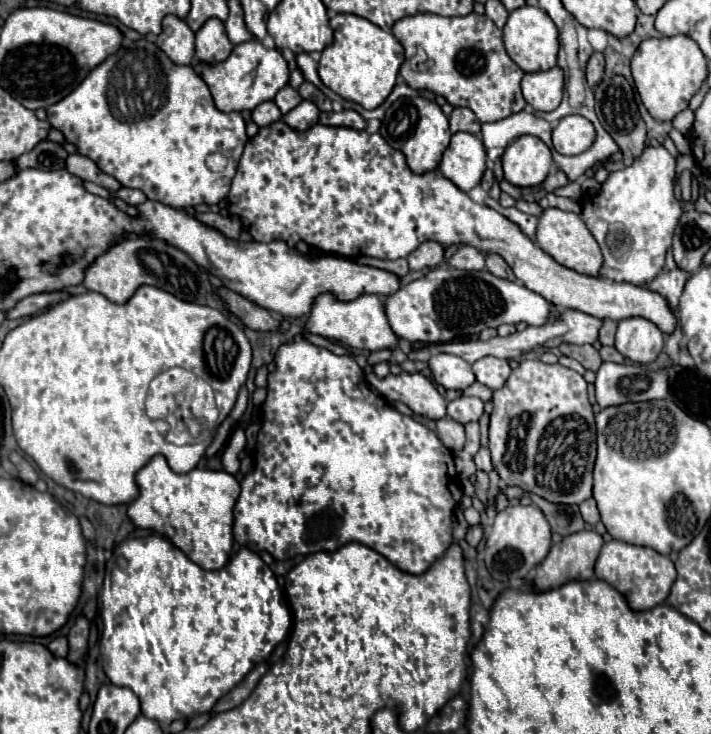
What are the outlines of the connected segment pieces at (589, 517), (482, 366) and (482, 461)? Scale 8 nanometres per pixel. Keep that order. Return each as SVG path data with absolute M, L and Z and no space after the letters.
M594 498L584 500L584 502L580 504L580 512L582 512L582 518L584 518L588 524L592 524L592 526L600 520L600 512L598 512L598 508L596 508Z
M484 356L482 360L476 360L472 364L472 370L476 374L476 380L488 386L490 390L502 388L502 384L506 382L506 376L510 376L508 360L500 360L494 356Z
M482 446L482 448L476 452L474 462L476 462L476 466L478 466L480 470L490 472L490 470L492 470L492 462L490 462L490 450L488 450L486 446Z

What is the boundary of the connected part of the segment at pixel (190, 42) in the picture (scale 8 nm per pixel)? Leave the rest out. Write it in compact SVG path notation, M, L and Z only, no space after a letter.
M174 14L164 18L156 44L176 64L192 64L194 60L194 32L182 18Z

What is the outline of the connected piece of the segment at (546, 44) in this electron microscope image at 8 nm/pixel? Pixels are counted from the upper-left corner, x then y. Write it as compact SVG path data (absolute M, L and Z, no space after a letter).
M520 6L510 12L504 26L504 46L508 56L524 70L524 72L540 72L556 66L558 54L558 28L550 20L550 16L540 6Z

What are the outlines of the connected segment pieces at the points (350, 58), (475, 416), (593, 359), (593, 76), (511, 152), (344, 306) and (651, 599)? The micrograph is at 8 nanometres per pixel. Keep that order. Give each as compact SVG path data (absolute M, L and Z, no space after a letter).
M336 14L330 20L334 40L322 50L318 62L318 74L322 82L340 94L344 100L356 102L366 110L374 110L392 92L398 76L398 68L404 62L404 48L394 34L384 32L370 20L362 20L354 14Z
M460 396L460 398L448 402L446 412L452 420L466 426L472 420L480 420L480 416L484 412L484 402L474 396Z
M562 344L562 354L564 356L570 356L574 360L578 360L584 368L588 370L598 370L602 360L600 360L600 354L598 350L592 346L592 344L582 344L582 346L576 346L576 344Z
M594 52L586 64L586 80L590 88L594 88L598 80L602 80L602 74L604 74L604 56L602 52Z
M520 136L504 150L504 178L520 188L538 186L546 180L552 166L550 148L536 136Z
M332 292L318 294L312 302L312 310L304 328L310 334L340 340L346 346L372 350L372 352L382 348L394 348L398 344L398 338L394 336L390 324L386 324L386 312L382 312L382 300L376 294L360 294L350 302L338 300Z
M610 540L604 544L602 556L598 556L596 578L606 580L620 594L624 594L628 604L634 610L648 610L648 608L654 608L654 606L666 602L670 588L676 580L676 568L668 556L658 554L652 548L632 546L632 544L620 542L620 540Z

